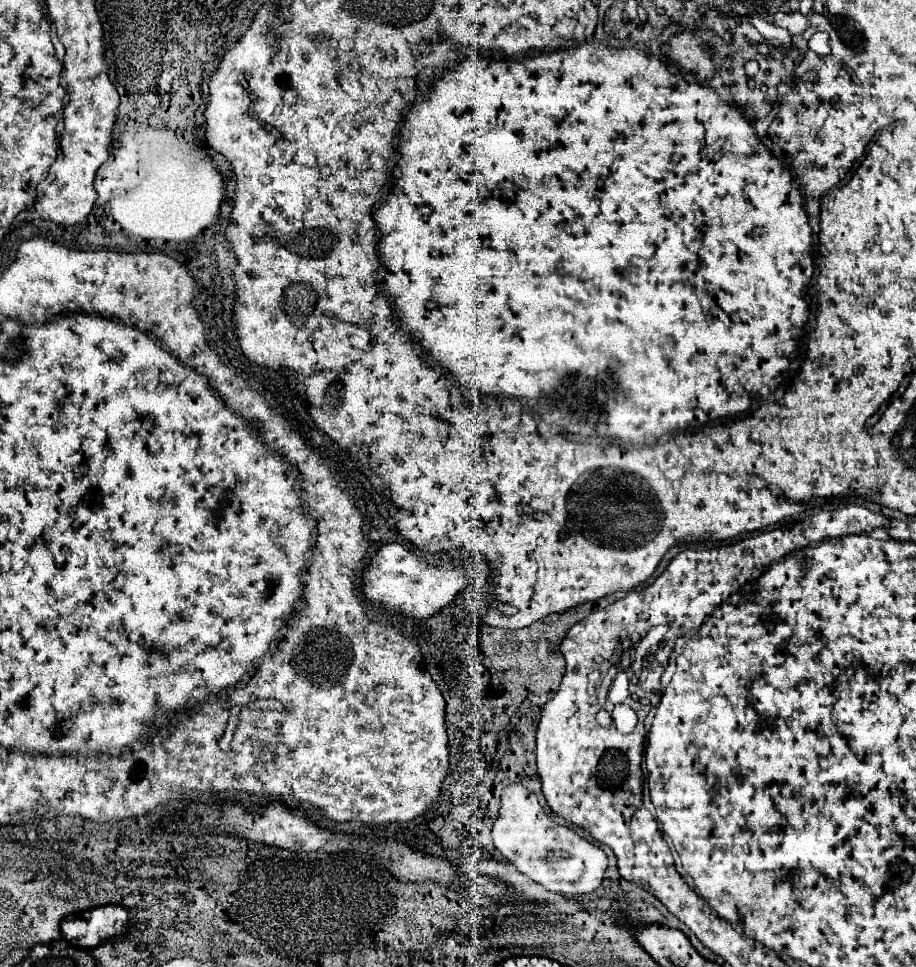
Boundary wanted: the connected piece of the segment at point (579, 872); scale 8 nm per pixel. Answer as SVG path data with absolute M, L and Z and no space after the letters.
M519 783L503 789L499 817L493 825L493 843L497 851L521 873L561 895L595 891L607 869L607 855L601 847L591 845L573 829L551 821L551 817L541 809L537 797Z

